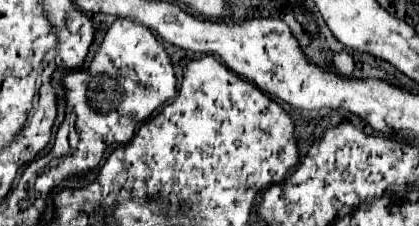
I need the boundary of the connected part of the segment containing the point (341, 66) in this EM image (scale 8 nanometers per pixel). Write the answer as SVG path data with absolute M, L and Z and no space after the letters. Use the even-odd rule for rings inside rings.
M347 52L335 54L333 66L337 68L337 72L339 72L341 76L351 76L351 74L353 74L353 58L351 58L351 54L347 54Z

